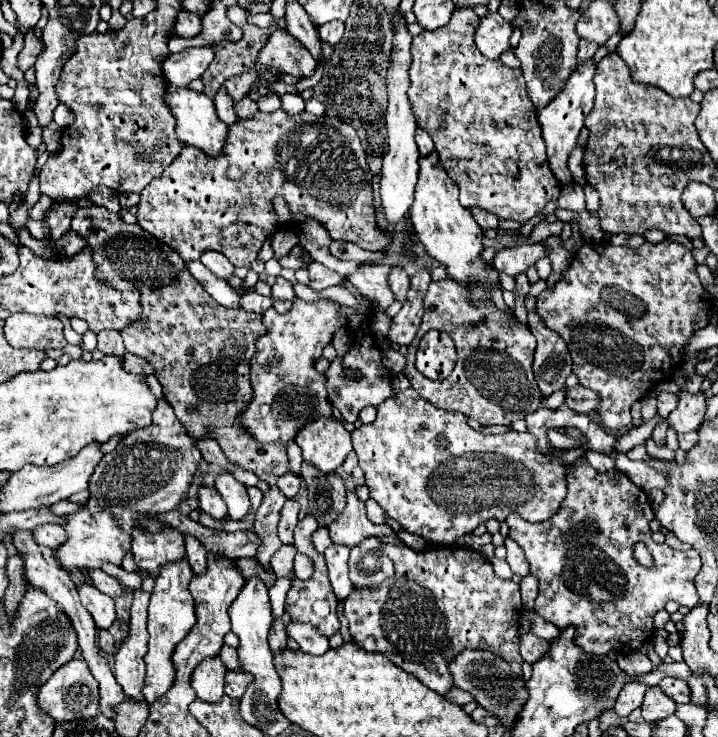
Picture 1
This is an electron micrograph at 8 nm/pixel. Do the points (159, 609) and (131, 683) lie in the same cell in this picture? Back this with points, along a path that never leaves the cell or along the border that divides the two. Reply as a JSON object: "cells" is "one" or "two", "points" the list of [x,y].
{"cells":"two","points":[[147,703],[143,693],[146,677],[144,658],[147,654],[149,640],[147,617],[151,593]]}

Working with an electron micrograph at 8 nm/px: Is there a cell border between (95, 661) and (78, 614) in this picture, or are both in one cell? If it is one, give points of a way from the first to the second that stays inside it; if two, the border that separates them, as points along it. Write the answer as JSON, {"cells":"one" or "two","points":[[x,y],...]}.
{"cells":"one","points":[[85,621]]}

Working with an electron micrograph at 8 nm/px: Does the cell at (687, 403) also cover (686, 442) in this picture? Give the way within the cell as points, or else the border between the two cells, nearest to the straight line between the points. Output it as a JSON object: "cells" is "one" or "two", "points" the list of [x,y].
{"cells":"two","points":[[678,435],[685,434],[691,431],[697,431]]}

